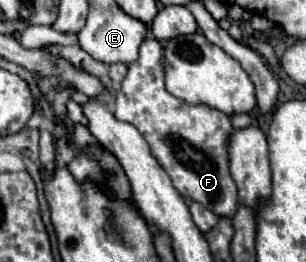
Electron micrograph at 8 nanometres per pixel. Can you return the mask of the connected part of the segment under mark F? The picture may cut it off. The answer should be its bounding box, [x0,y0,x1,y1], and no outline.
[115,39,237,217]

